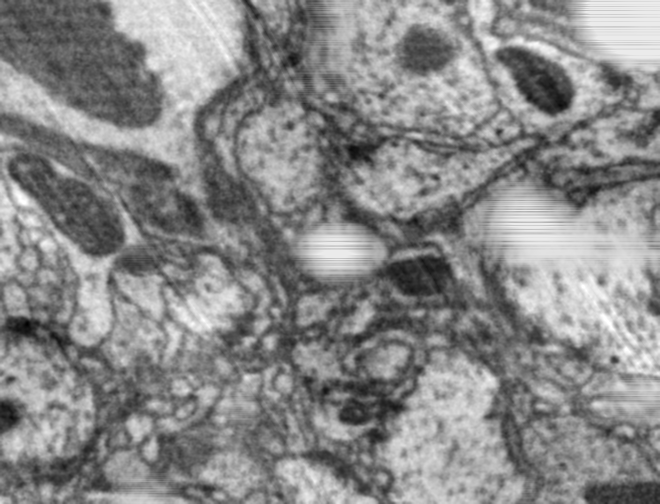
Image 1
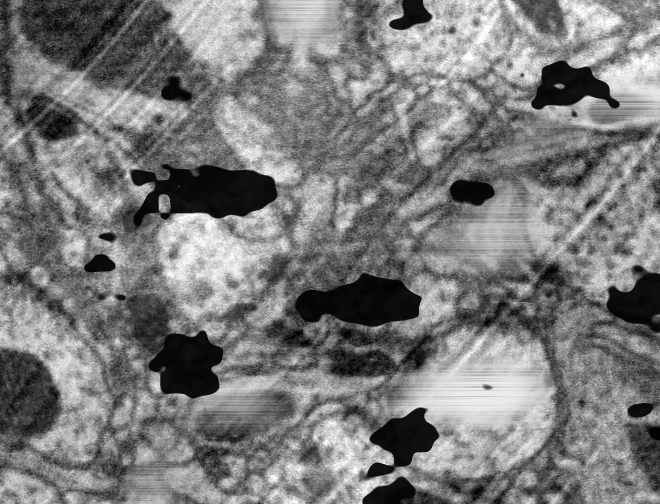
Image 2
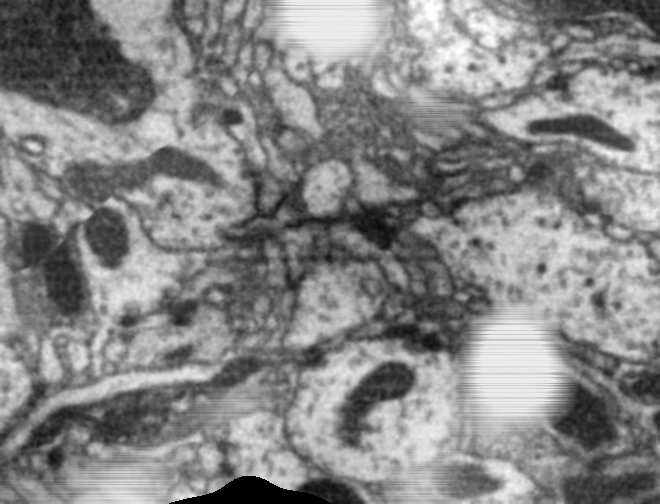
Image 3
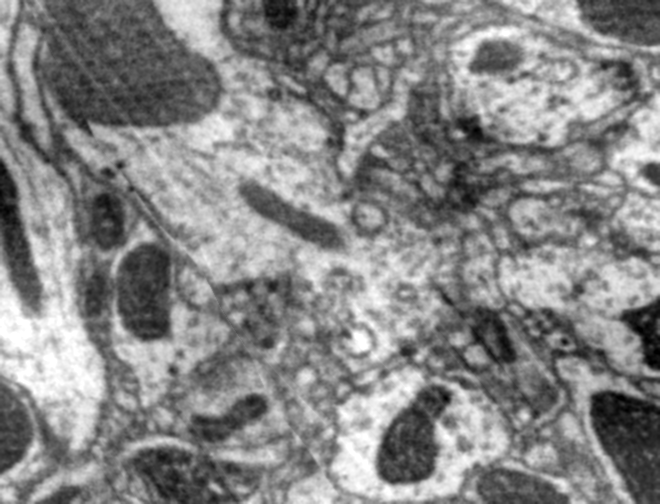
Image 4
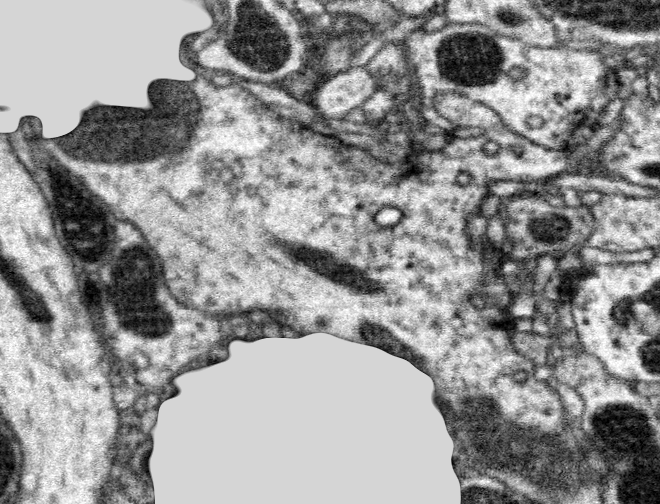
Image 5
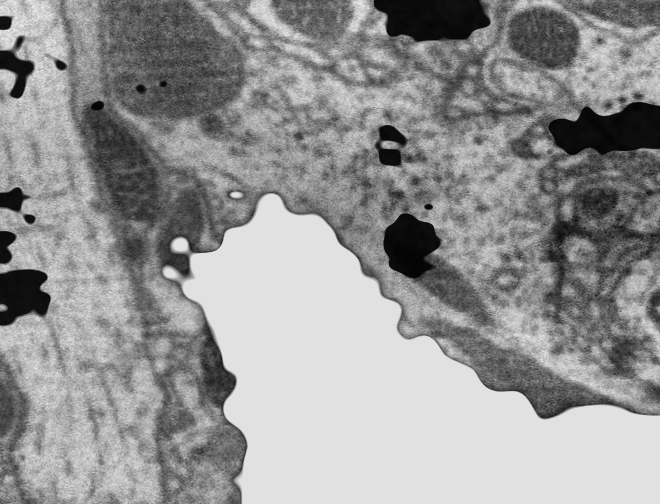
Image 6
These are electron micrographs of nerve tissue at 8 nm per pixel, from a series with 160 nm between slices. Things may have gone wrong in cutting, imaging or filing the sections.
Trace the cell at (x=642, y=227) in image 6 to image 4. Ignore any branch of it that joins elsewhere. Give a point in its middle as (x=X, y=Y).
(x=643, y=224)

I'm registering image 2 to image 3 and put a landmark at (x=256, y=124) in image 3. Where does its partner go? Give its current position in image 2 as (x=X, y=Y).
(x=329, y=118)

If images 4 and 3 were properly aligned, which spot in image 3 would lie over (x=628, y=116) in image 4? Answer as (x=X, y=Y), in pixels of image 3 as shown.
(x=571, y=80)

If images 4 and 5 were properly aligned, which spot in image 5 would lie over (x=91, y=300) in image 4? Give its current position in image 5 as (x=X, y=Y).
(x=88, y=303)

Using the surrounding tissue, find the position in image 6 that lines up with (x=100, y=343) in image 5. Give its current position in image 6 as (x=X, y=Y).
(x=135, y=295)

